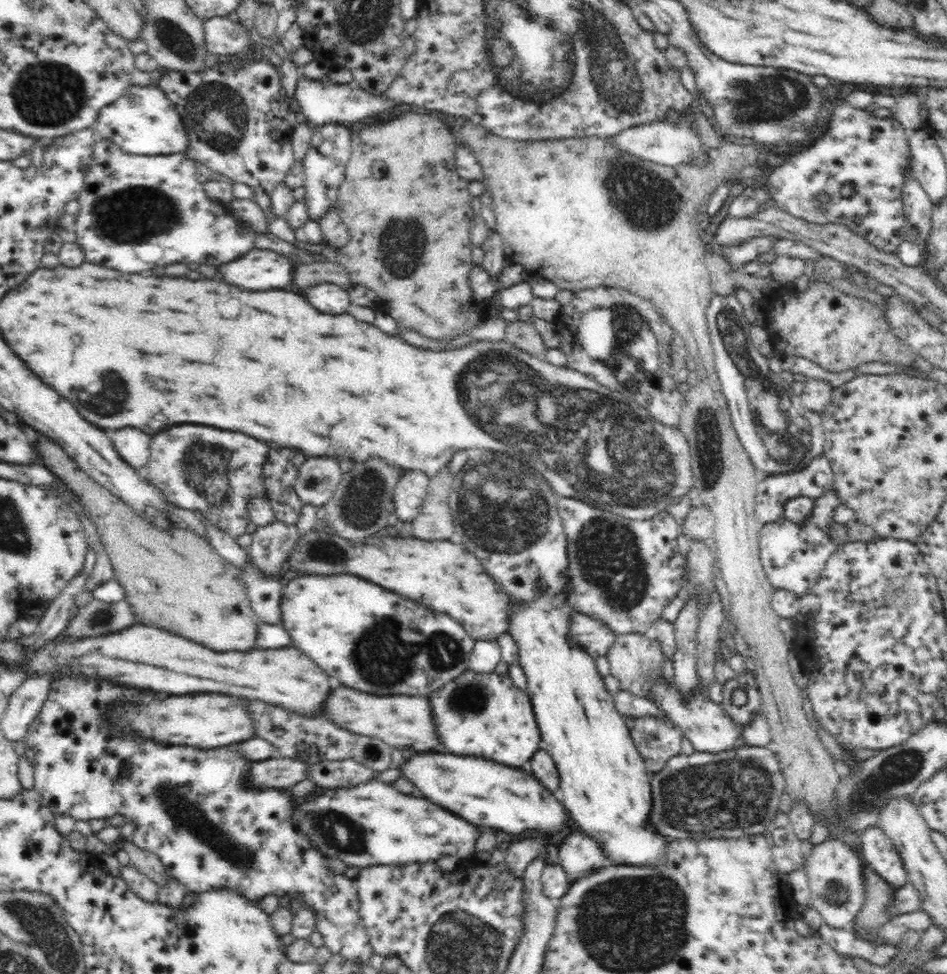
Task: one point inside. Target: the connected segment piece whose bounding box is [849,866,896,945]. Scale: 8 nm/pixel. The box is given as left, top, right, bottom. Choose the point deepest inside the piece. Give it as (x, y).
(879, 895)

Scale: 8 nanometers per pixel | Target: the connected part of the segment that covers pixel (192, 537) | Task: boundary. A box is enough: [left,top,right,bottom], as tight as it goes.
[7,414,260,652]

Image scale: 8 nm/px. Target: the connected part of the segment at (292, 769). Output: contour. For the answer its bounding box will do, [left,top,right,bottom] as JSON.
[247,756,308,789]

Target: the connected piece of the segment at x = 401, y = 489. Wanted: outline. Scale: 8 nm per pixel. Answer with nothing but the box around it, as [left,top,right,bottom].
[392,470,428,522]

